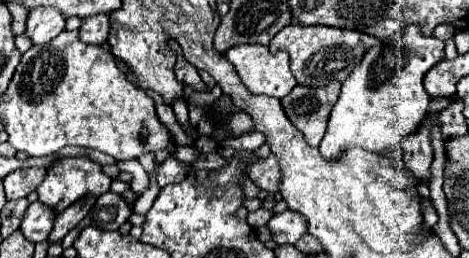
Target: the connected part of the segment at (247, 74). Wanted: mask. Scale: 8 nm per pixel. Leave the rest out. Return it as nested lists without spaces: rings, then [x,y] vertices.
[[[237,45],[223,55],[255,95],[283,99],[297,85],[289,69],[289,57],[283,51],[271,55],[263,45]]]

